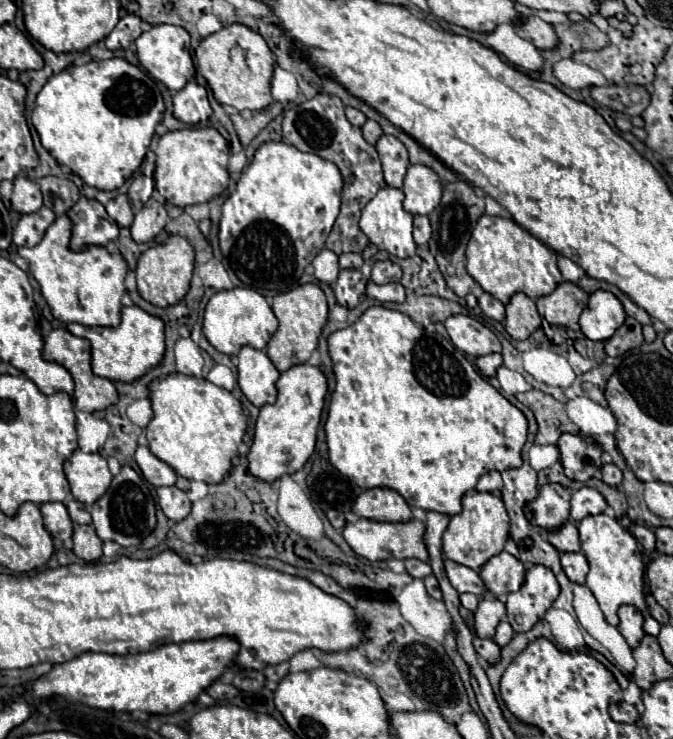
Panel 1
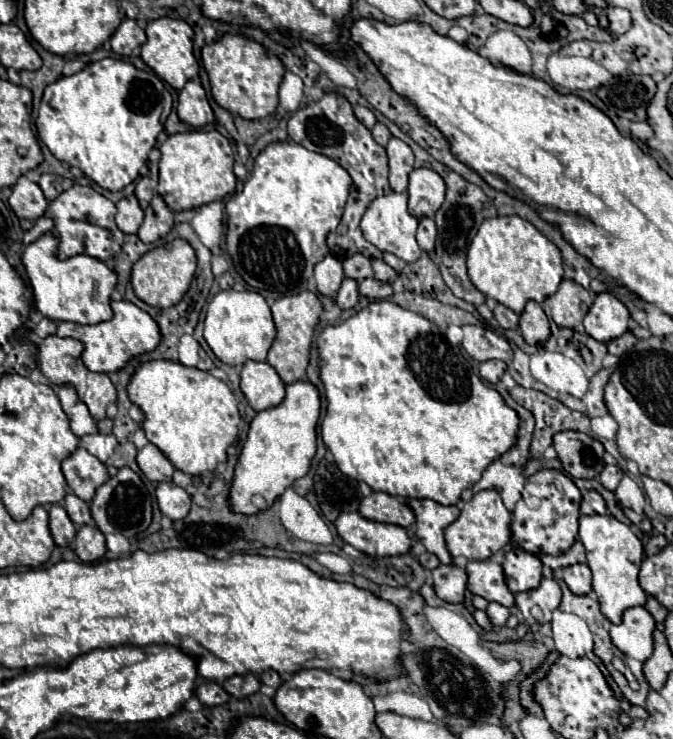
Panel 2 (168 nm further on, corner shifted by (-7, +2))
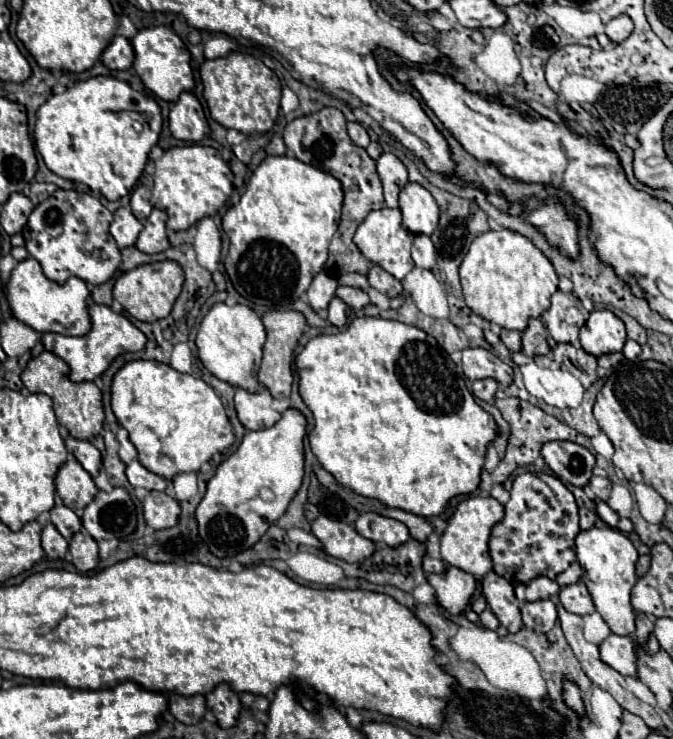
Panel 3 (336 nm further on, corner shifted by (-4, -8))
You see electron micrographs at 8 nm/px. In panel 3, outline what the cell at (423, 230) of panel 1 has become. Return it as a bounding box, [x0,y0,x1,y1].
[412,235,436,269]

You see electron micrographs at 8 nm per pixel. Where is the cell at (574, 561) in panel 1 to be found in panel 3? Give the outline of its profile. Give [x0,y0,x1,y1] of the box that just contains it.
[560,581,594,617]

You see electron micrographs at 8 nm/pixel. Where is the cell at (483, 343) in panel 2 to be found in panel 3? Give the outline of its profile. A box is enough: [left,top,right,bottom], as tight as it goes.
[462,349,514,387]

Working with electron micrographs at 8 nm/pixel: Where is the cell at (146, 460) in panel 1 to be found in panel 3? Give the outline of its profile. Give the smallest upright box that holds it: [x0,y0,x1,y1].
[126,459,166,491]

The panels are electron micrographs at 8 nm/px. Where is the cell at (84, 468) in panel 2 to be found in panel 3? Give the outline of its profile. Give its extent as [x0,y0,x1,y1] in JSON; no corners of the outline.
[56,455,98,515]

